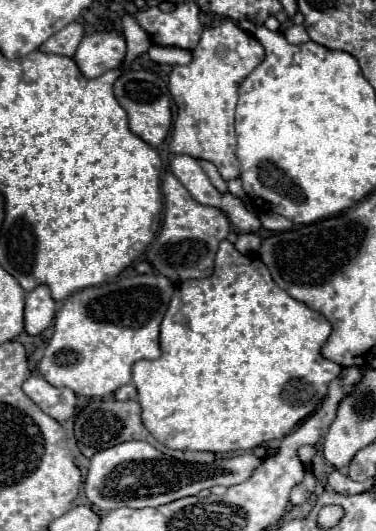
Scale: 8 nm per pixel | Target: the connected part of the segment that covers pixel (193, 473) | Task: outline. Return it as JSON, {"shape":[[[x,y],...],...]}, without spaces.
{"shape":[[[129,440],[111,446],[107,450],[101,450],[91,458],[91,466],[85,480],[85,494],[101,510],[113,510],[121,506],[155,508],[185,496],[195,496],[201,490],[211,488],[215,484],[221,486],[241,484],[251,476],[251,472],[259,466],[259,462],[261,458],[253,456],[251,452],[245,452],[239,456],[217,458],[211,464],[189,464],[161,454],[143,440]]]}

